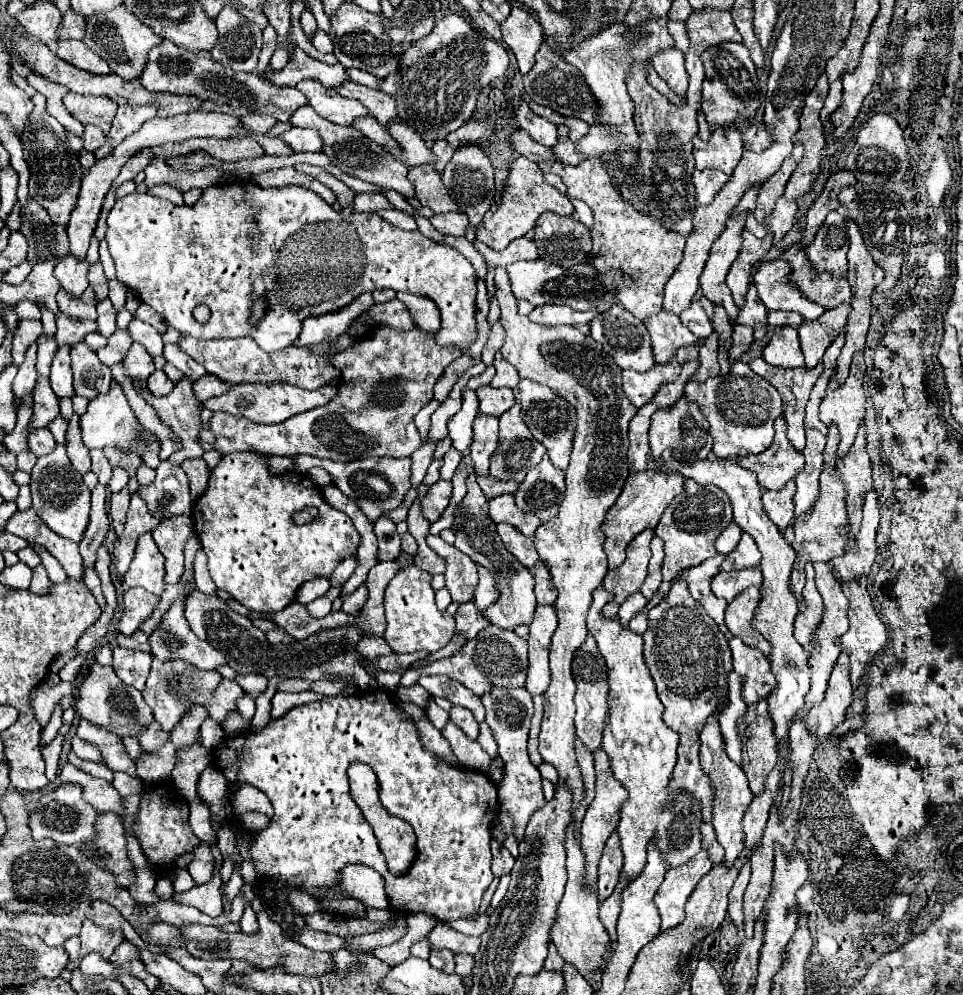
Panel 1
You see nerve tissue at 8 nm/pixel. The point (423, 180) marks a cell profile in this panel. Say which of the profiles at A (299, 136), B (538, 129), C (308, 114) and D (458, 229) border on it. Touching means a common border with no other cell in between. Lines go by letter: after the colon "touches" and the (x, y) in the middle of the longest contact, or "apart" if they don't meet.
A: apart
B: apart
C: touches (411, 181)
D: touches (446, 212)

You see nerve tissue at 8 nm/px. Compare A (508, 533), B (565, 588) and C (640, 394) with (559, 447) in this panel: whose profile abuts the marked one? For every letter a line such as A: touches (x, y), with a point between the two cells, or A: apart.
A: apart
B: touches (564, 399)
C: apart

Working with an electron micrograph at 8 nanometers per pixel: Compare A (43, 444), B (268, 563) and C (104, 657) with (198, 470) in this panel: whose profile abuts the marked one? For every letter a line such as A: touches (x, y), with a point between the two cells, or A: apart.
A: apart
B: touches (206, 486)
C: apart

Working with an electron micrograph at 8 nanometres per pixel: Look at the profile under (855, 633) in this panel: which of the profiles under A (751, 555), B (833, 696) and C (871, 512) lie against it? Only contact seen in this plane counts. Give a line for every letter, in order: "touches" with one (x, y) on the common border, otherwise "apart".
A: apart
B: touches (849, 668)
C: touches (854, 580)

